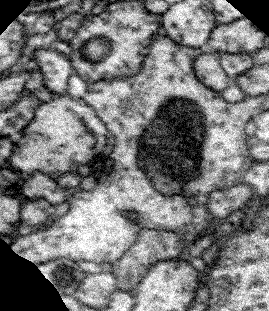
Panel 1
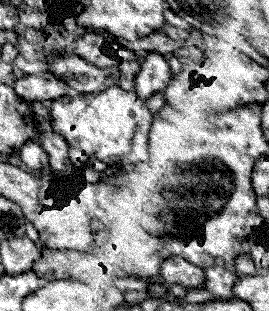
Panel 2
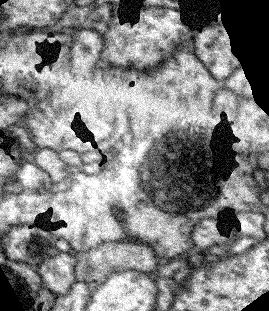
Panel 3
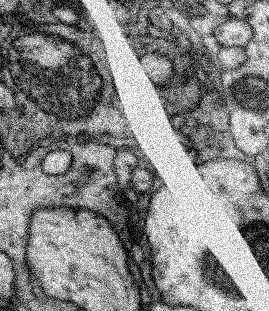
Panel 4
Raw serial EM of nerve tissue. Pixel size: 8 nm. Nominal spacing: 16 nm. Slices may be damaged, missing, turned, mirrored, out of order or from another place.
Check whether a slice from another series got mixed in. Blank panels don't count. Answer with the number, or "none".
4

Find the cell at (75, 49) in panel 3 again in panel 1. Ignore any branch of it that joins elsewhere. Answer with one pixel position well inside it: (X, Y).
(57, 68)

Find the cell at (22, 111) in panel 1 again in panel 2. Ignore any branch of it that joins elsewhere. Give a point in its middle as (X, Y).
(81, 76)

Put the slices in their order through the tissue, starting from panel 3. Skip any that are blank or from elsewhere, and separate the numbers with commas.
3, 2, 1

